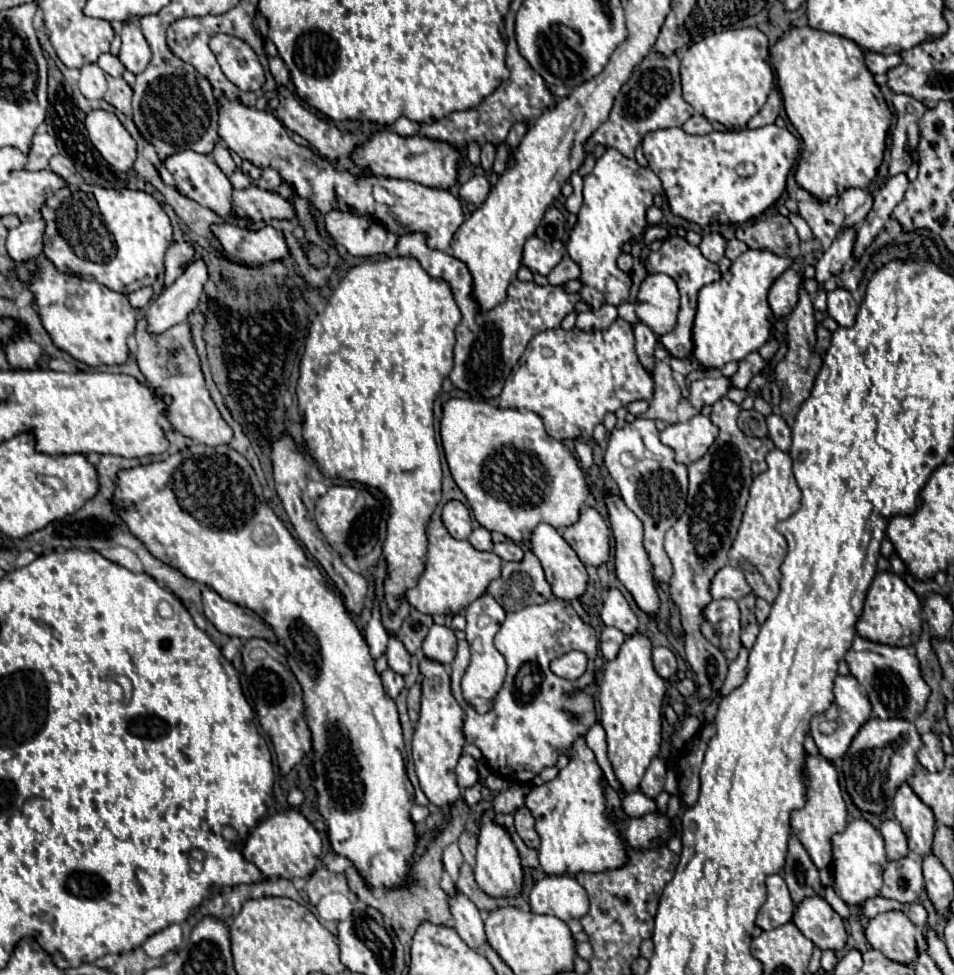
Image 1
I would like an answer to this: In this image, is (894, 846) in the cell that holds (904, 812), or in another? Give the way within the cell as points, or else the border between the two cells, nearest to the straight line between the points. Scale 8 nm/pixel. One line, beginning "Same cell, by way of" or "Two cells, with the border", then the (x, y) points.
Two cells, with the border (895, 819), (897, 819), (899, 821), (899, 824), (901, 824), (902, 826), (903, 832), (905, 833), (905, 836), (908, 840), (908, 847), (911, 854)

